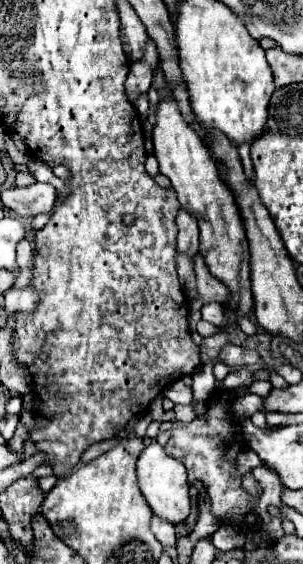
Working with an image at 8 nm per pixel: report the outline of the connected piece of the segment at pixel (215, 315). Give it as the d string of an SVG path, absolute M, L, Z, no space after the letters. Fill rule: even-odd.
M211 302L211 304L205 304L201 308L201 318L215 324L217 328L225 326L227 320L225 320L225 306L223 304L217 304L217 302Z

